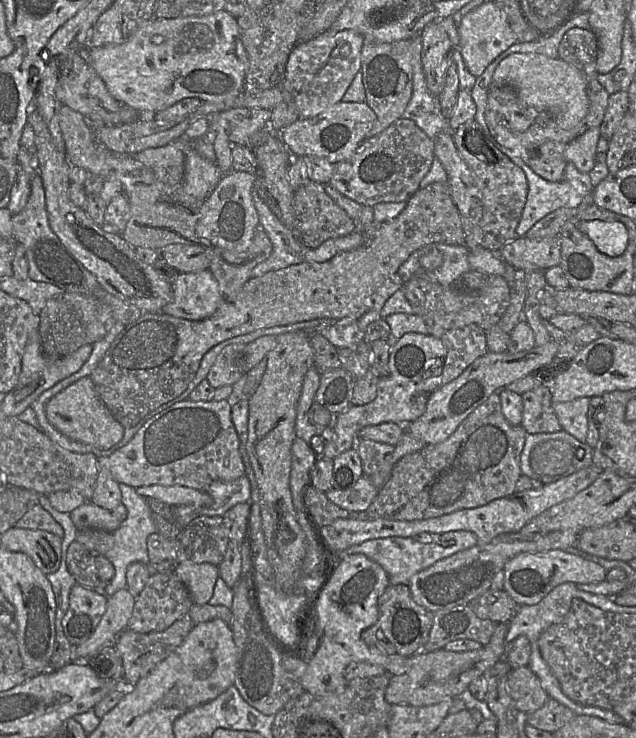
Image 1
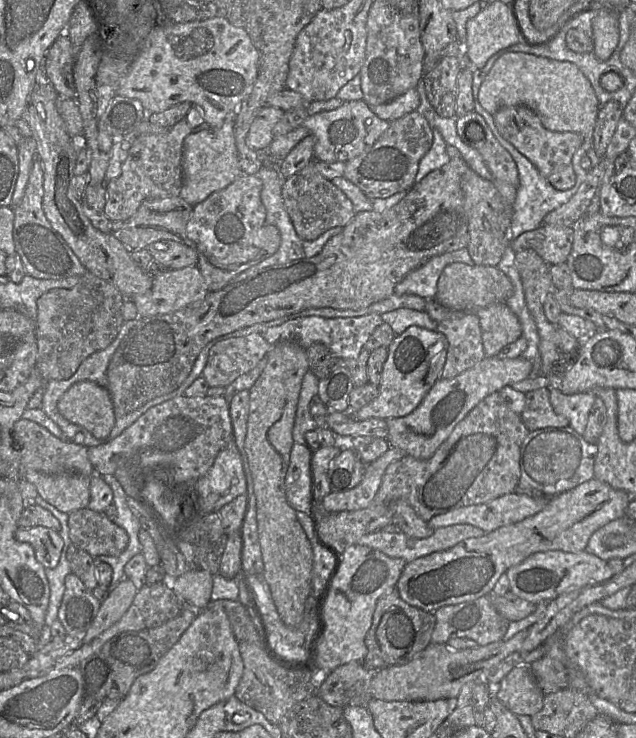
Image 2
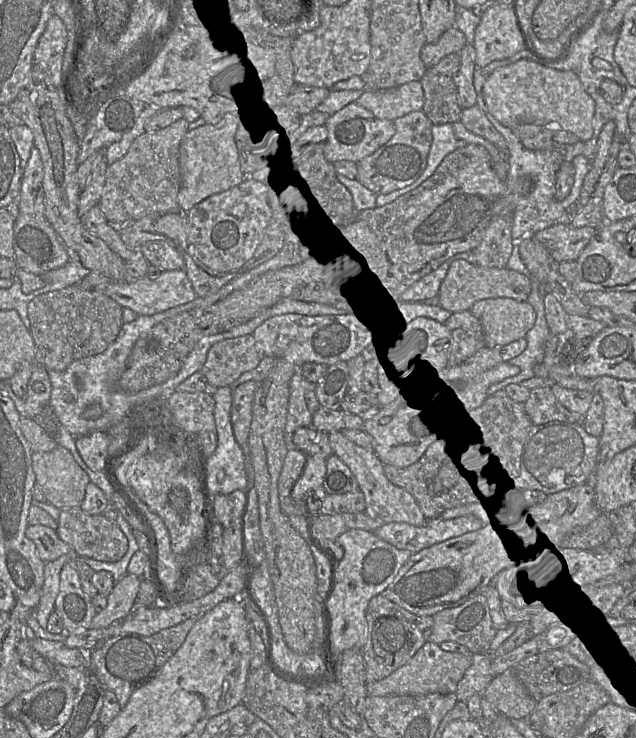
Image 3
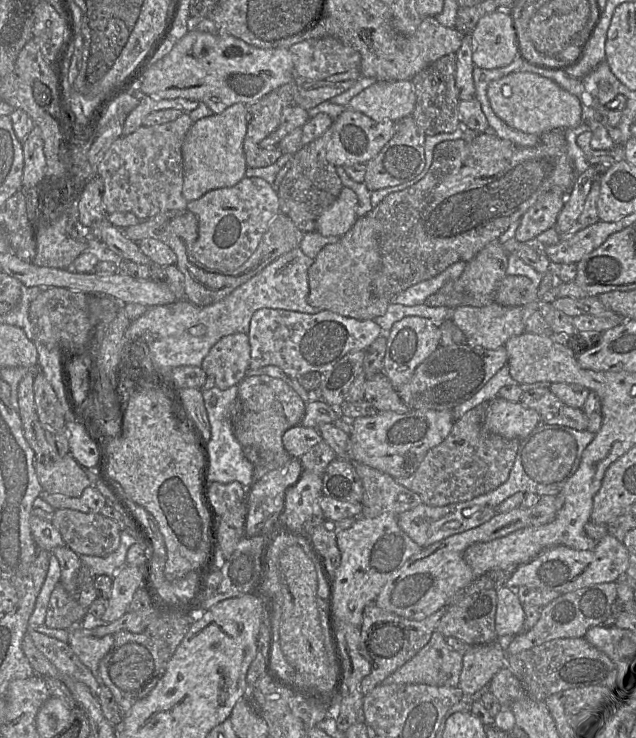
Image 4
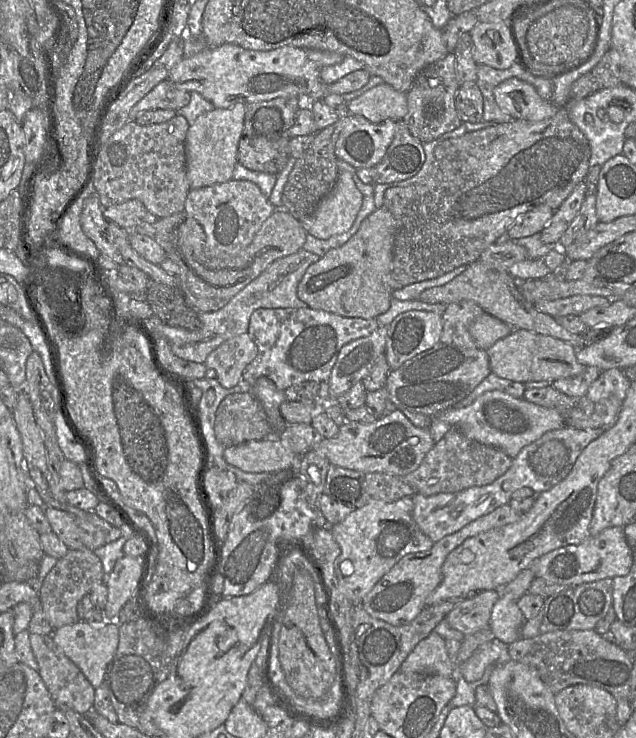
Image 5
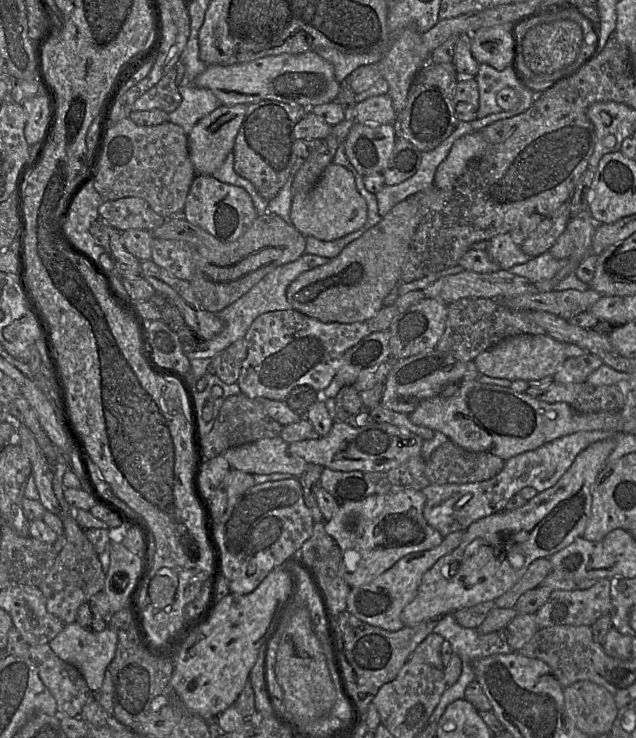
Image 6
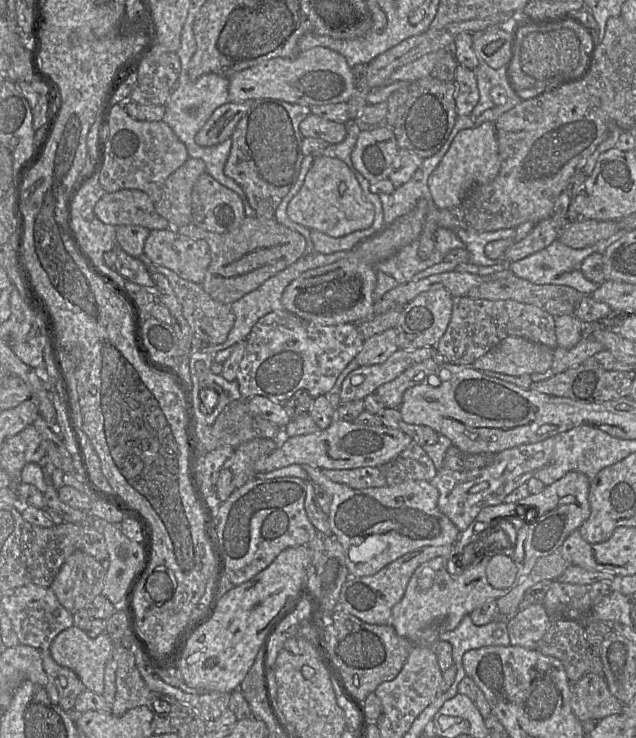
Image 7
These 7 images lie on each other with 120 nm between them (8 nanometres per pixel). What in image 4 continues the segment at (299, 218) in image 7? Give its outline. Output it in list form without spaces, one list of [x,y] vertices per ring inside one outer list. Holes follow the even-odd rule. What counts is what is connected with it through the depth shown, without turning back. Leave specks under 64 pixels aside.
[[[343,186],[333,204],[318,217],[315,231],[323,236],[341,237],[354,226],[358,219],[357,205],[358,198],[355,192]]]

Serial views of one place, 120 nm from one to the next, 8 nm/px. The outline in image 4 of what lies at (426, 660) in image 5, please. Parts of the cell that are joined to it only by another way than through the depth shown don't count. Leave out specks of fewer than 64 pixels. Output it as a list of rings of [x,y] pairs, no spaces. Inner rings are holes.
[[[435,630],[429,642],[381,684],[459,686],[463,655],[452,649]]]

